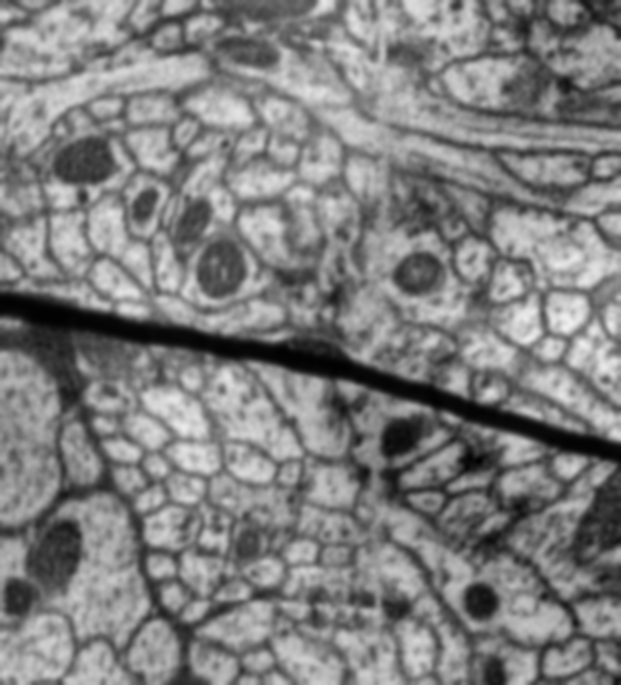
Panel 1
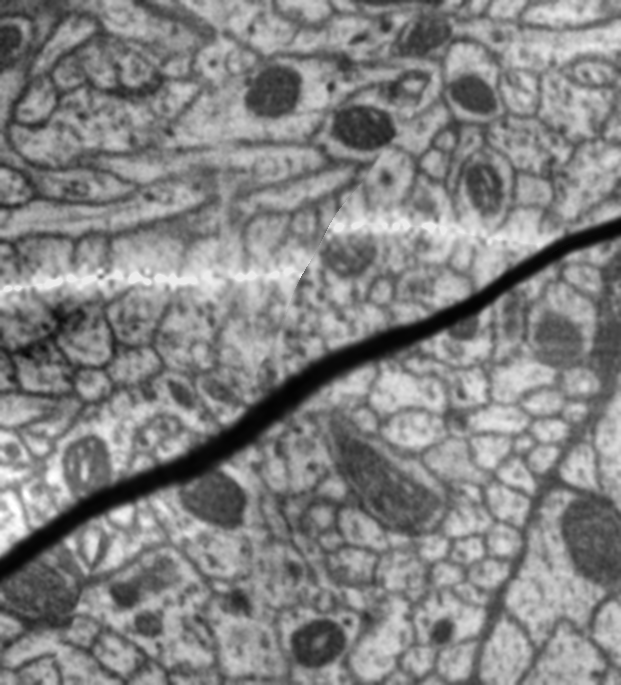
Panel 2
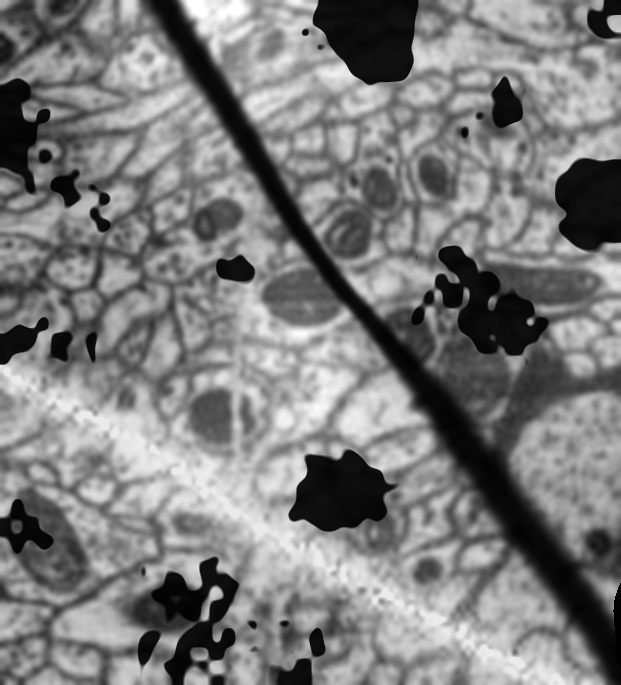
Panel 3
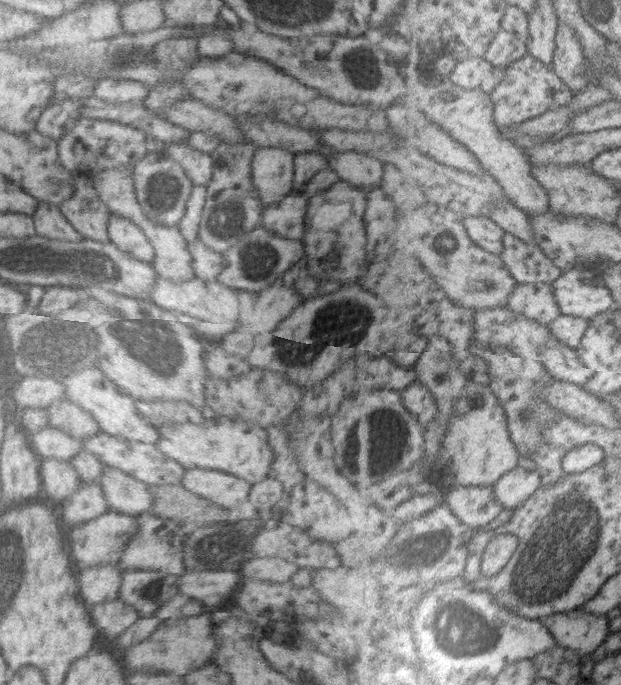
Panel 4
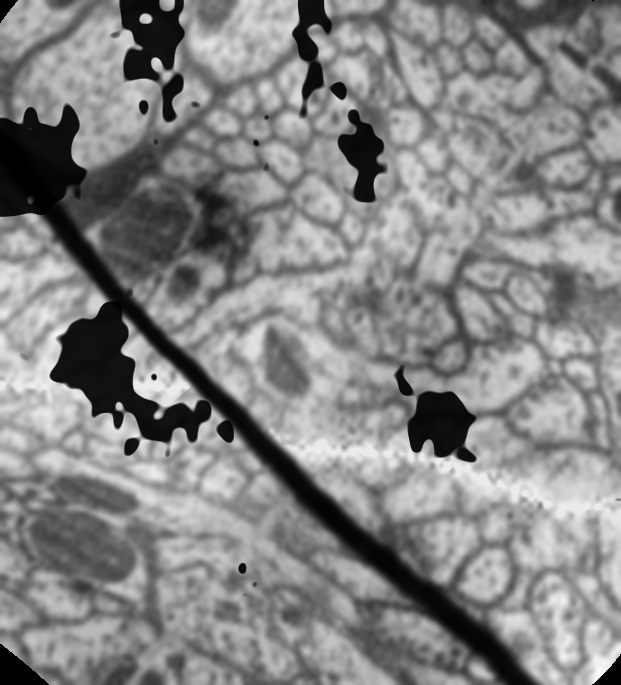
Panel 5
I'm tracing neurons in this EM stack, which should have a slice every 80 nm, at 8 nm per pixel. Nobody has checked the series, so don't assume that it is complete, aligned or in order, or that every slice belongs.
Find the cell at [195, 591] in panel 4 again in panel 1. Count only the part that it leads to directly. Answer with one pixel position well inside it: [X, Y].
[266, 571]

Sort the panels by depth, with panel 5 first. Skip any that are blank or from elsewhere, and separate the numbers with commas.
5, 1, 3, 4, 2

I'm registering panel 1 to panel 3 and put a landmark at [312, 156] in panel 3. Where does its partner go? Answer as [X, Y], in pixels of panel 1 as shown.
[271, 176]

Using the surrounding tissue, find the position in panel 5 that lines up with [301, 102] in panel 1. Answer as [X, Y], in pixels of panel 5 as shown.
[180, 490]

